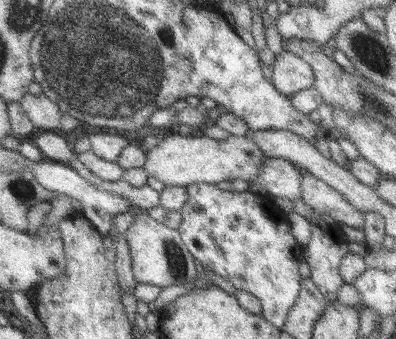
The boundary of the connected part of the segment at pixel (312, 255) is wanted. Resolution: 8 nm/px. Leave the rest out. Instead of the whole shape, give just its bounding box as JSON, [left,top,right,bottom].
[304,213,352,302]

